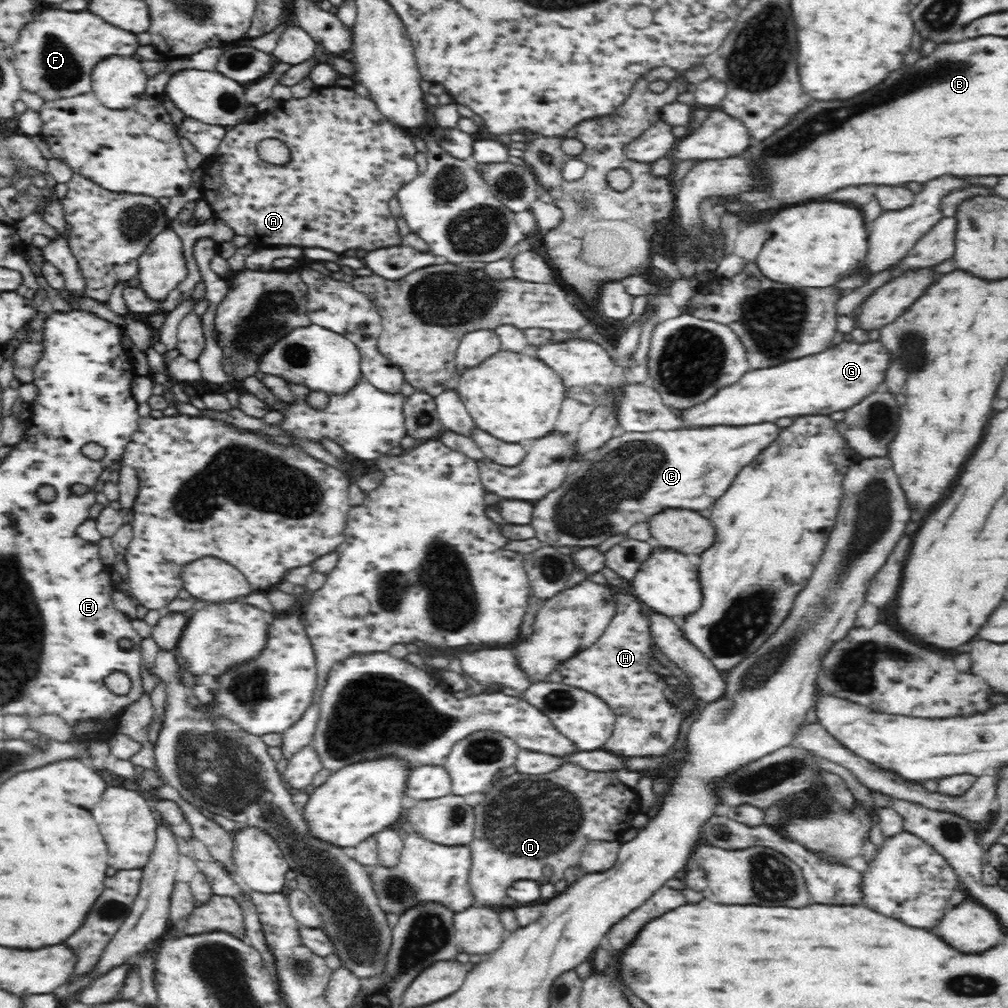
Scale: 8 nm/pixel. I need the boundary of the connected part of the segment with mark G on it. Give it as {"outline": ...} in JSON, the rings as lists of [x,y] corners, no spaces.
{"outline":[[[878,340],[870,344],[844,341],[813,357],[785,362],[774,368],[751,370],[739,382],[722,387],[704,402],[682,408],[679,424],[686,429],[710,429],[845,411],[878,390],[888,364],[890,355]]]}

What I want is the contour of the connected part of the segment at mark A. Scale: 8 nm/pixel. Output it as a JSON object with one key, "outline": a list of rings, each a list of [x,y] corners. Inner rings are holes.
{"outline":[[[317,86],[318,90],[305,98],[292,98],[287,101],[282,101],[276,107],[266,114],[266,118],[260,118],[255,123],[239,124],[227,129],[224,140],[220,143],[217,153],[214,158],[210,158],[208,169],[204,170],[203,182],[200,185],[203,199],[213,208],[215,217],[227,222],[236,232],[237,235],[247,236],[251,242],[260,249],[267,247],[293,246],[305,250],[316,250],[317,248],[325,248],[337,252],[338,254],[350,250],[350,248],[358,249],[362,253],[367,253],[380,248],[388,248],[402,244],[402,238],[398,231],[396,218],[388,209],[388,202],[397,196],[397,192],[406,183],[410,183],[420,174],[420,168],[416,163],[416,154],[418,150],[412,141],[411,135],[404,130],[398,130],[398,126],[394,126],[392,122],[387,121],[379,113],[368,96],[360,96],[358,92],[354,92],[353,88],[332,86],[330,88],[322,88]],[[266,139],[281,140],[292,153],[292,164],[287,167],[274,166],[264,162],[257,155],[258,143]]]}

